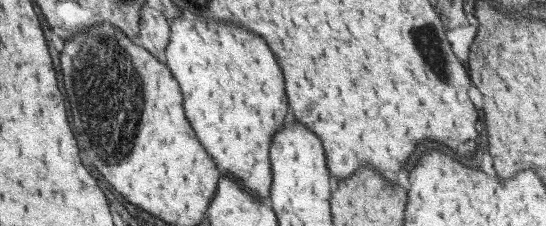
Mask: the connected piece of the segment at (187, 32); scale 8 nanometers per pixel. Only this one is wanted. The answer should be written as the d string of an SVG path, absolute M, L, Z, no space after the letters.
M175 18L165 63L181 86L187 120L217 168L268 203L272 185L269 146L287 116L283 72L271 48L241 26Z

